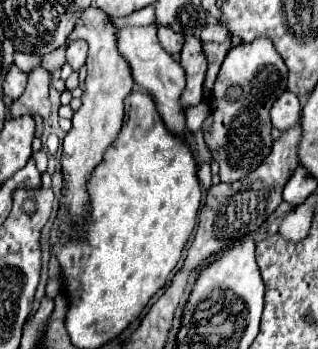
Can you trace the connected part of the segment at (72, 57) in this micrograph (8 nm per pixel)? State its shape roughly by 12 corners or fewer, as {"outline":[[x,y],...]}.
{"outline":[[85,41],[67,47],[67,63],[79,71],[85,65]]}

